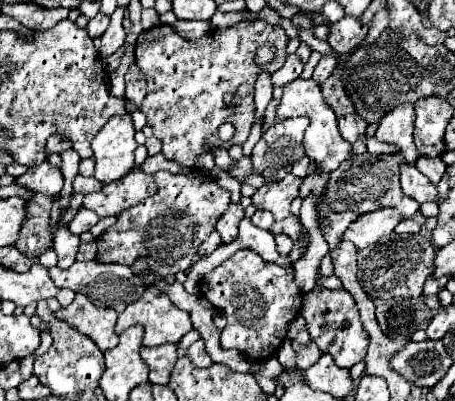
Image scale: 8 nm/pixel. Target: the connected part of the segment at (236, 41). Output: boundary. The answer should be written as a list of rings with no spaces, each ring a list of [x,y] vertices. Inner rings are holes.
[[[242,21],[228,29],[210,31],[206,37],[198,41],[182,39],[170,25],[156,25],[138,37],[134,45],[134,57],[136,57],[136,65],[140,67],[148,83],[148,95],[140,111],[146,115],[148,123],[152,125],[154,137],[162,141],[162,153],[166,159],[176,161],[178,165],[182,165],[182,169],[190,169],[196,167],[196,159],[200,155],[210,151],[208,147],[230,149],[232,145],[242,145],[248,139],[254,119],[254,81],[260,71],[268,69],[268,65],[258,65],[254,57],[256,51],[266,43],[270,43],[276,51],[272,63],[268,65],[282,65],[286,59],[288,35],[282,27],[272,27],[266,21]],[[222,123],[232,123],[236,127],[234,137],[226,143],[216,137],[216,129]]]

